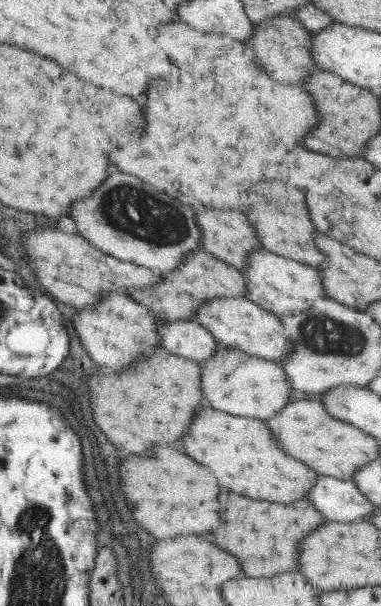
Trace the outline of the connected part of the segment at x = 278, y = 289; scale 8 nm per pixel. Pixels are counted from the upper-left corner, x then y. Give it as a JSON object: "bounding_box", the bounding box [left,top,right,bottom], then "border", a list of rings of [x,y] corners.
{"bounding_box":[241,249,324,311],"border":[[[260,249],[249,253],[247,267],[241,270],[247,277],[248,291],[246,297],[265,310],[273,311],[272,305],[278,303],[282,297],[298,297],[308,307],[314,305],[319,299],[324,299],[324,277],[321,270],[303,262],[285,258],[281,254]]]}

